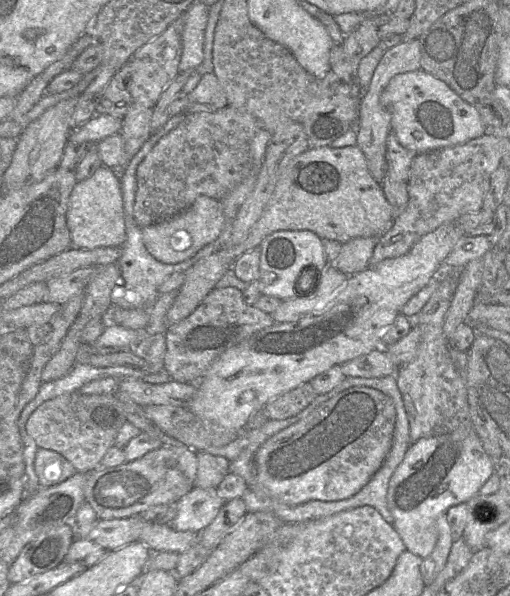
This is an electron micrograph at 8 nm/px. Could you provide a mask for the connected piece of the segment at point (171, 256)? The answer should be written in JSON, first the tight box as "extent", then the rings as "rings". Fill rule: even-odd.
{"extent":[142,195,226,263],"rings":[[[205,195],[198,196],[184,211],[160,223],[142,229],[143,241],[147,250],[163,263],[179,263],[193,257],[202,247],[216,240],[226,223],[223,205],[220,200]]]}

